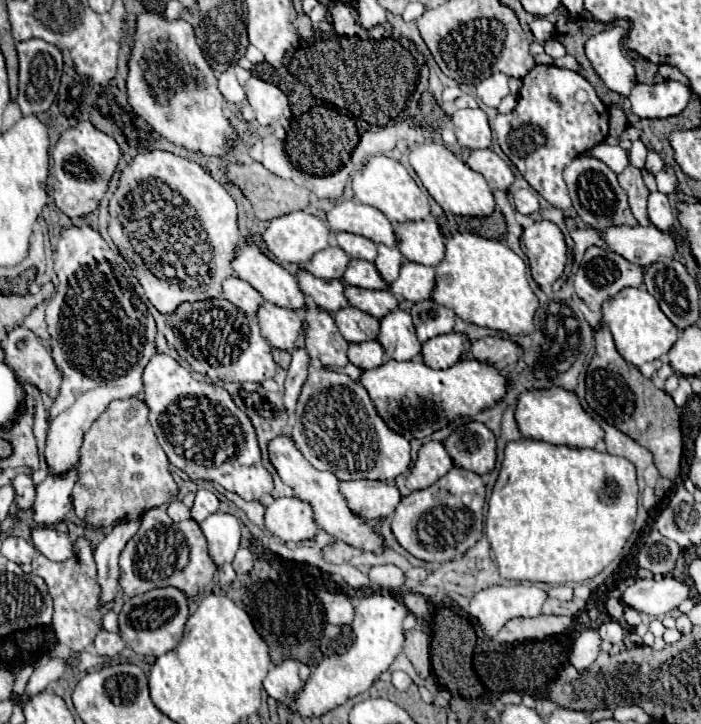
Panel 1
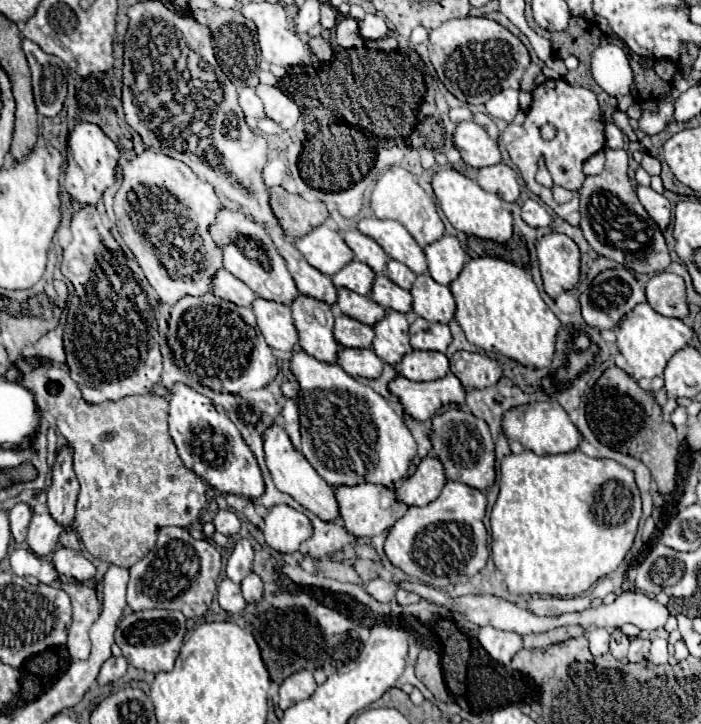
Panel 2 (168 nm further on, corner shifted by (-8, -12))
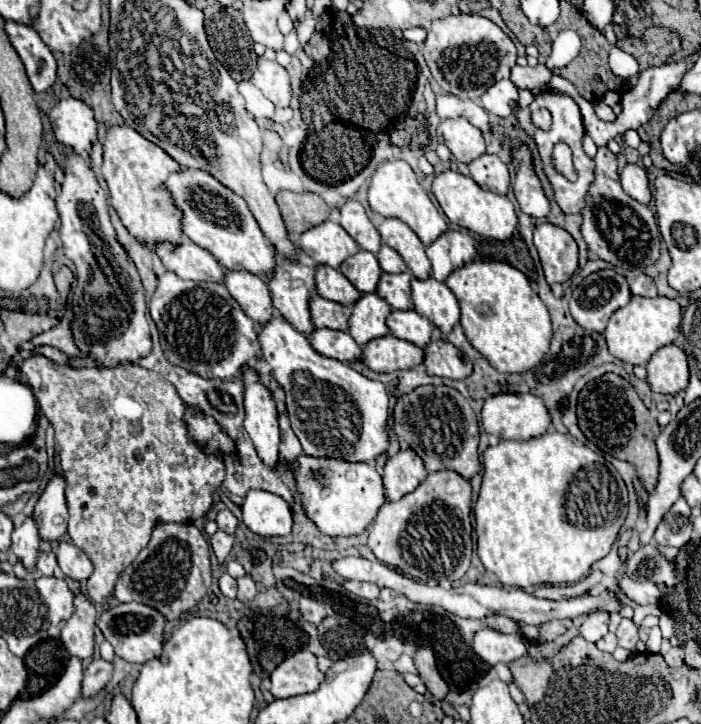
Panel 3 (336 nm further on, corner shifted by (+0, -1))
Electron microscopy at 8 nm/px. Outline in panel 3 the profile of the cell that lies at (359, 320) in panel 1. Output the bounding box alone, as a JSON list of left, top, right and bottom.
[311,295,351,331]

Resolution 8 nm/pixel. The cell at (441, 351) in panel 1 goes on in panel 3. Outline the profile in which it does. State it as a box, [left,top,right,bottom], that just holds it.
[361,335,423,373]

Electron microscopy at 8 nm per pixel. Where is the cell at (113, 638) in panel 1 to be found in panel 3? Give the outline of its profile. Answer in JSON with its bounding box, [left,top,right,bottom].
[83,657,113,697]

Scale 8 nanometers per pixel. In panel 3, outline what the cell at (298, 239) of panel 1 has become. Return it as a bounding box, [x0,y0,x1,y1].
[299,221,359,269]

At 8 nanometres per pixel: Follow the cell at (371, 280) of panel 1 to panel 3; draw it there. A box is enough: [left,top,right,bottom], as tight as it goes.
[377,273,413,309]

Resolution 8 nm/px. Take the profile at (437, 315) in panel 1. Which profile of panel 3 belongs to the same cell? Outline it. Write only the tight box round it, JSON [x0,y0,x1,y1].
[387,309,433,347]

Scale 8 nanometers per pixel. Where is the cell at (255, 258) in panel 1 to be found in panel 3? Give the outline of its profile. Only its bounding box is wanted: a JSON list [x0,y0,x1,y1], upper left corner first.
[167,169,275,281]

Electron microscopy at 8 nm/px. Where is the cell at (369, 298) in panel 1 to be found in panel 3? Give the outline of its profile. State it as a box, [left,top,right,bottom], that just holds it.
[315,265,361,305]

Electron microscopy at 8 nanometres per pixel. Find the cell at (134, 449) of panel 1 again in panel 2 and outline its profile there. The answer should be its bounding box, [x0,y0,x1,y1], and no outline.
[23,366,209,568]

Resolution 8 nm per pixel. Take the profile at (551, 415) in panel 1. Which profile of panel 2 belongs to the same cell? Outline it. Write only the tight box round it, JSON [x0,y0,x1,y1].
[503,402,581,454]

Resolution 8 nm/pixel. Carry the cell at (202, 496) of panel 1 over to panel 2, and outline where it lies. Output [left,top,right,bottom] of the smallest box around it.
[213,510,241,536]

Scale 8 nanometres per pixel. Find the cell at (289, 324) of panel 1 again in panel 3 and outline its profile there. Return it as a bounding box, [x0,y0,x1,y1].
[225,271,275,325]

